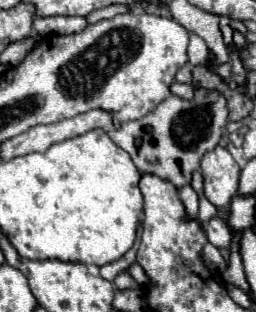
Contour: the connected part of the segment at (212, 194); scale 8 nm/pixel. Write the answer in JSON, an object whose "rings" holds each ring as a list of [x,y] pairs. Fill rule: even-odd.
{"rings":[[[216,146],[202,158],[202,176],[204,176],[204,196],[216,206],[226,208],[230,200],[238,194],[240,166],[232,154]]]}

